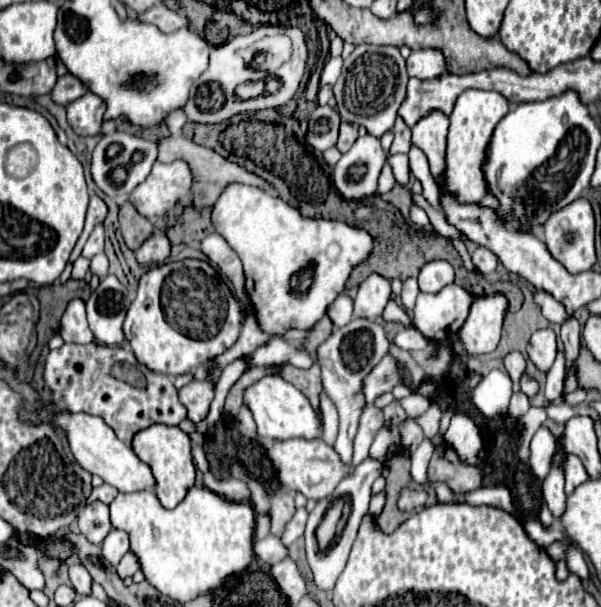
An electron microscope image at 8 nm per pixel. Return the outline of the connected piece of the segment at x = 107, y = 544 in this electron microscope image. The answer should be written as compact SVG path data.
M111 530L107 538L103 540L103 556L109 560L113 566L121 562L125 552L129 550L129 536L123 530Z

